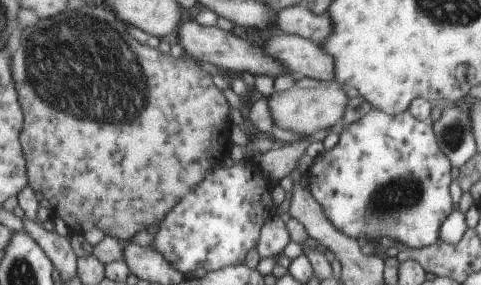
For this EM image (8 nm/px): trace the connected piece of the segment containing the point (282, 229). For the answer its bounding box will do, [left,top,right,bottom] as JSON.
[256,211,291,258]

